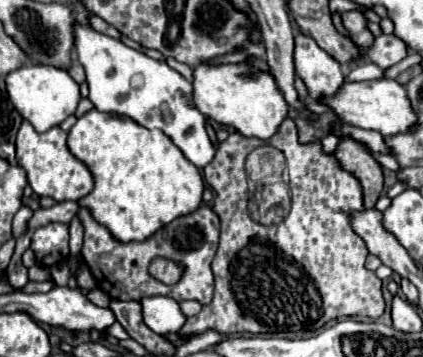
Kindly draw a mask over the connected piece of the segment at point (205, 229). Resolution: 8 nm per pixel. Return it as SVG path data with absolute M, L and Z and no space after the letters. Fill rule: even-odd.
M201 205L195 213L187 213L183 217L177 217L171 221L171 225L165 225L159 229L159 233L153 233L147 237L147 241L115 241L111 237L111 231L105 225L99 225L95 217L91 217L89 209L79 209L77 217L83 223L85 229L85 241L81 255L91 269L97 287L105 291L111 299L135 299L141 301L145 297L155 297L155 295L165 295L175 301L185 301L185 299L195 299L201 305L209 303L213 297L215 281L211 273L211 261L215 257L217 245L219 245L219 217L209 205ZM155 257L171 259L183 265L183 275L179 283L175 285L163 285L161 281L155 281L149 273L149 265Z

